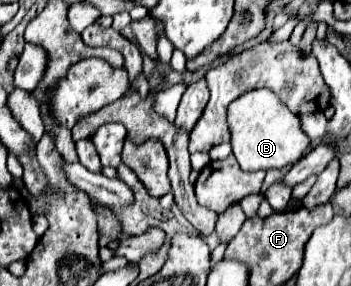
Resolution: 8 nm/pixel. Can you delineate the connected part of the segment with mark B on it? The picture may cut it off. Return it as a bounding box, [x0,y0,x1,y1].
[227,89,309,171]

